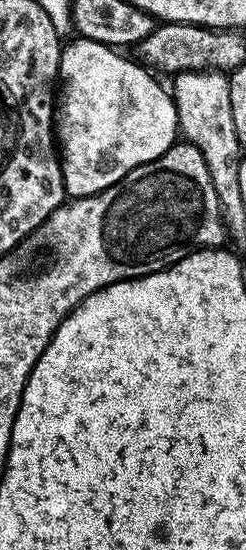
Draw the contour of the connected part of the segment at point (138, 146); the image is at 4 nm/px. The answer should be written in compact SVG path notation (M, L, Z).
M74 38L69 43L63 47L58 63L60 107L56 112L56 136L60 141L66 196L77 198L103 192L108 186L123 180L136 166L160 158L176 143L179 130L173 95L167 89L165 92L141 63L125 60L121 51L98 41Z

